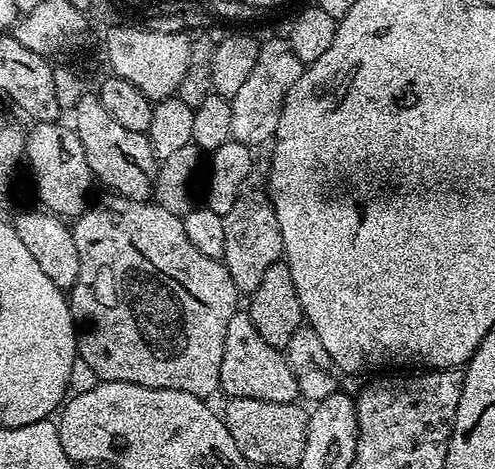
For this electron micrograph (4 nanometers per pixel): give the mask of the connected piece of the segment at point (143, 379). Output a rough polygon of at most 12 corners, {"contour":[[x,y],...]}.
{"contour":[[106,195],[73,222],[99,381],[220,389],[240,294],[182,218]]}

